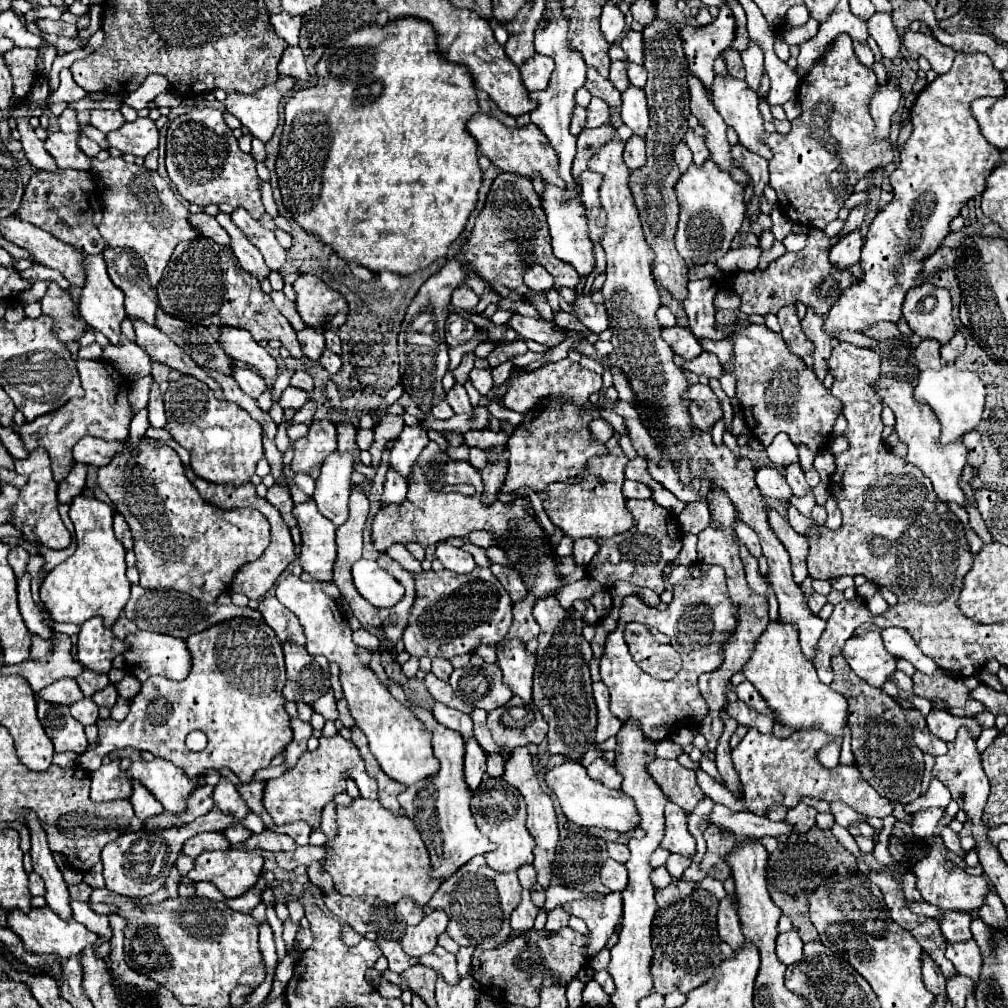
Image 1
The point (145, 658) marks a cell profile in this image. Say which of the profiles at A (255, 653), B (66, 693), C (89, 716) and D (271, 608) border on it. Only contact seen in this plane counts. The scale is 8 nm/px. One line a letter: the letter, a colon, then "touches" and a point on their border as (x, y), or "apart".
A: touches (171, 678)
B: apart
C: apart
D: apart

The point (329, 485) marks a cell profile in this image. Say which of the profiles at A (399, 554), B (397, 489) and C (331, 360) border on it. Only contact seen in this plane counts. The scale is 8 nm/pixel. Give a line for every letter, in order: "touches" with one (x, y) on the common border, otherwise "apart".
A: apart
B: apart
C: apart

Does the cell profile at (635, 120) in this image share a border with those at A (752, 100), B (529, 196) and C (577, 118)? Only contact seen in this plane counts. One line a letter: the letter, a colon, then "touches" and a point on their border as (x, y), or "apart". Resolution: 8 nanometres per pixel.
A: apart
B: apart
C: apart

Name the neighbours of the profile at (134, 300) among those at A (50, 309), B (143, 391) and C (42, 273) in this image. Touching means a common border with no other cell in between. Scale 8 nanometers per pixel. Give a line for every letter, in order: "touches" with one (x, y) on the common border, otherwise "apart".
A: apart
B: apart
C: apart

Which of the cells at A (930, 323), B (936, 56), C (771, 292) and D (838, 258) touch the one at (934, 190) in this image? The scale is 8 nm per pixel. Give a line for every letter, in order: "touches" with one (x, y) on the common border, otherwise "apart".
A: touches (905, 296)
B: touches (950, 67)
C: touches (840, 296)
D: touches (860, 251)

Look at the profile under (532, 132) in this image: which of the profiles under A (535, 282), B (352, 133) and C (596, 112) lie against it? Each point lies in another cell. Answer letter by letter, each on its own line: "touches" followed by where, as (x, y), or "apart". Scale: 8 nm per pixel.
A: apart
B: touches (470, 135)
C: apart

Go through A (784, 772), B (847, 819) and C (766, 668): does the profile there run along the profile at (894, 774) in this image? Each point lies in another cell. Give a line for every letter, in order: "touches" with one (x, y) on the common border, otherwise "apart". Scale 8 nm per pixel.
A: touches (870, 783)
B: apart
C: touches (846, 700)

